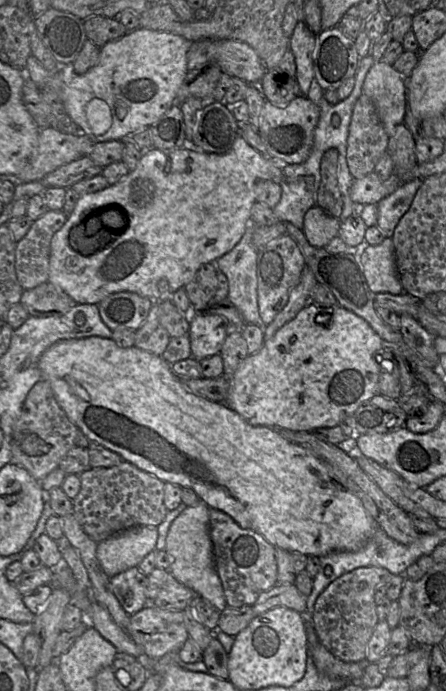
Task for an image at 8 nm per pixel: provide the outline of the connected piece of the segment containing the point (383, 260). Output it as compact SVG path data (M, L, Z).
M384 238L378 245L369 245L362 253L360 263L367 285L374 294L401 295L404 292L391 238Z

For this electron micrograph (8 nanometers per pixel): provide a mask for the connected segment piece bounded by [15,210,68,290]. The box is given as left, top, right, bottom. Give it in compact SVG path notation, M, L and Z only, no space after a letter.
M48 210L16 244L16 275L24 290L48 281L51 240L67 218L62 210Z

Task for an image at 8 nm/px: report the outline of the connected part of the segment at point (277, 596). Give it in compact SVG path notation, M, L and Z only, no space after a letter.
M276 584L271 589L261 593L253 605L255 616L275 607L287 607L297 612L306 611L307 598L295 584Z

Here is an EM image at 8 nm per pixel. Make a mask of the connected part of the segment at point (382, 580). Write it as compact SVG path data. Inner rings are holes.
M368 566L359 567L343 574L331 582L317 597L311 622L321 644L327 648L335 657L345 662L366 662L366 649L379 622L376 603L374 601L374 591L378 584L386 584L393 577L393 574L382 567Z

